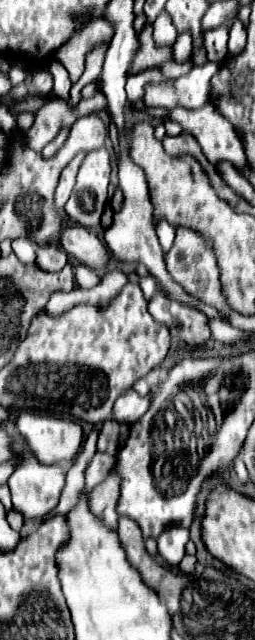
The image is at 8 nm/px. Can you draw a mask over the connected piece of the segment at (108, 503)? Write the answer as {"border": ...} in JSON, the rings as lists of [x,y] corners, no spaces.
{"border":[[[114,467],[108,473],[106,481],[96,485],[90,495],[92,511],[104,519],[106,527],[112,527],[112,529],[118,527],[118,513],[116,513],[118,497],[120,497],[120,475],[116,473],[116,467]]]}

